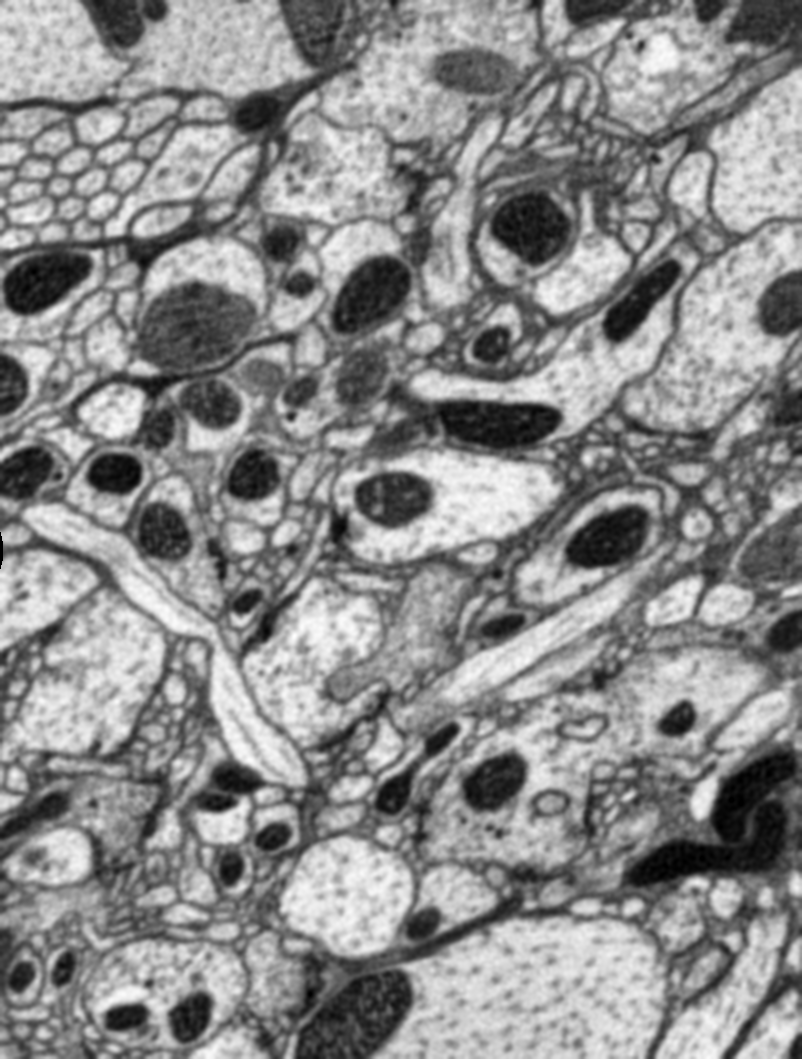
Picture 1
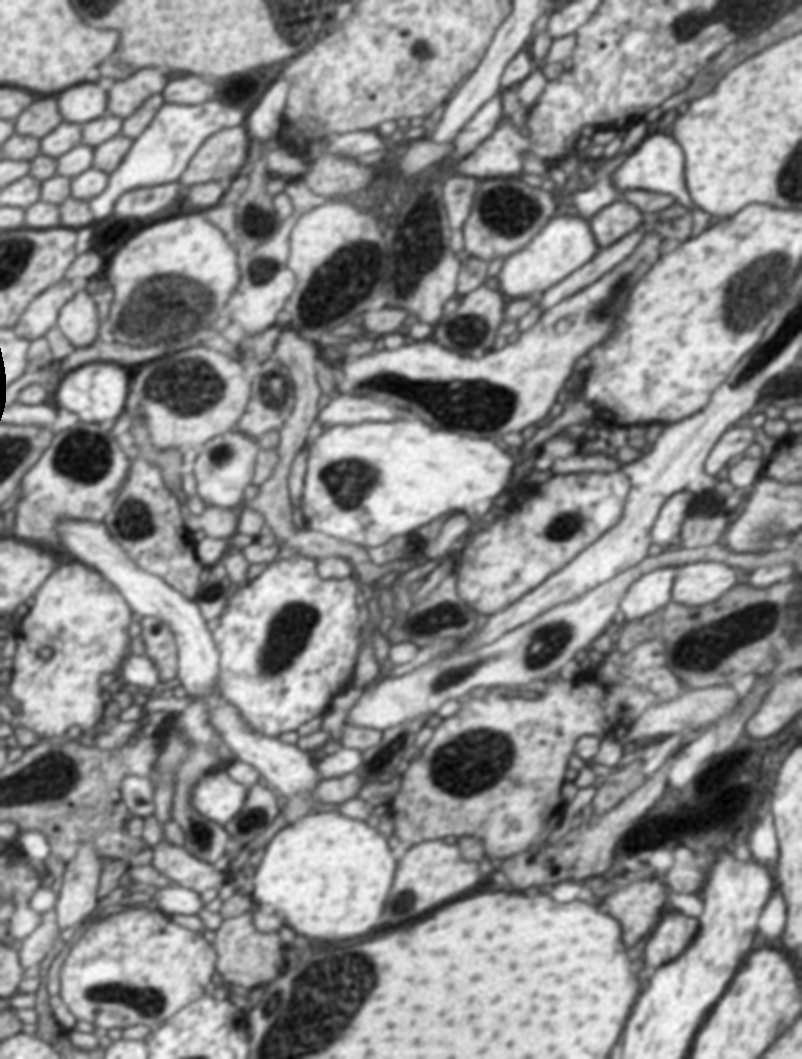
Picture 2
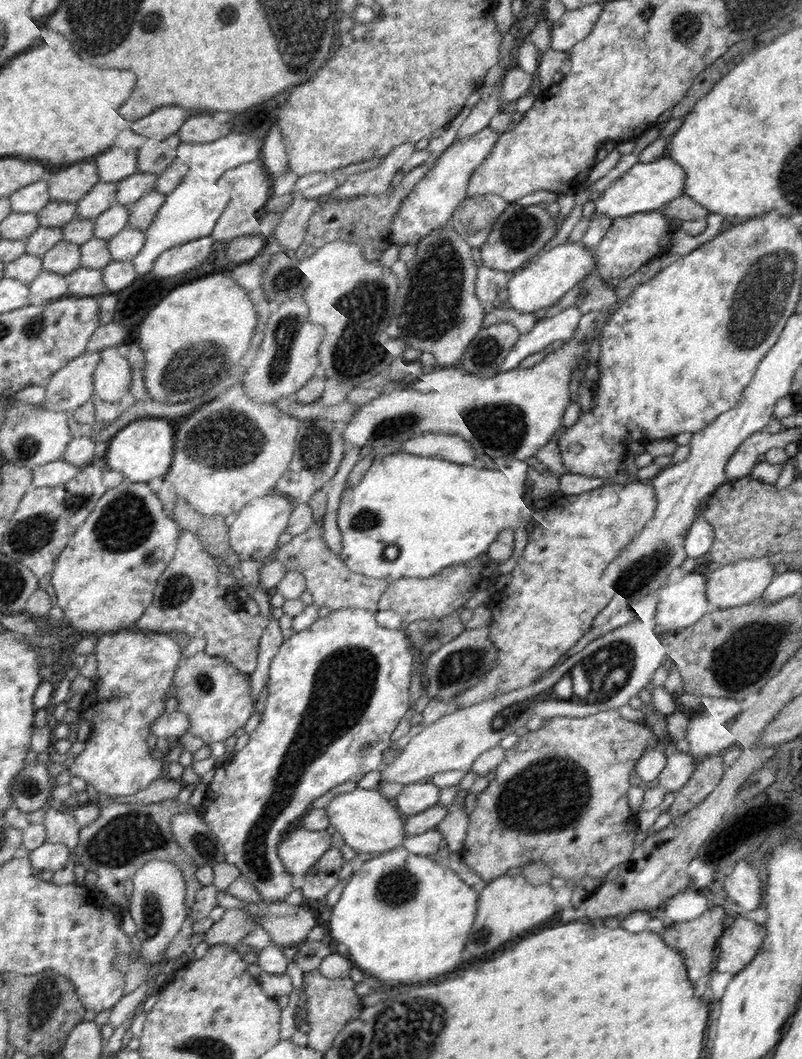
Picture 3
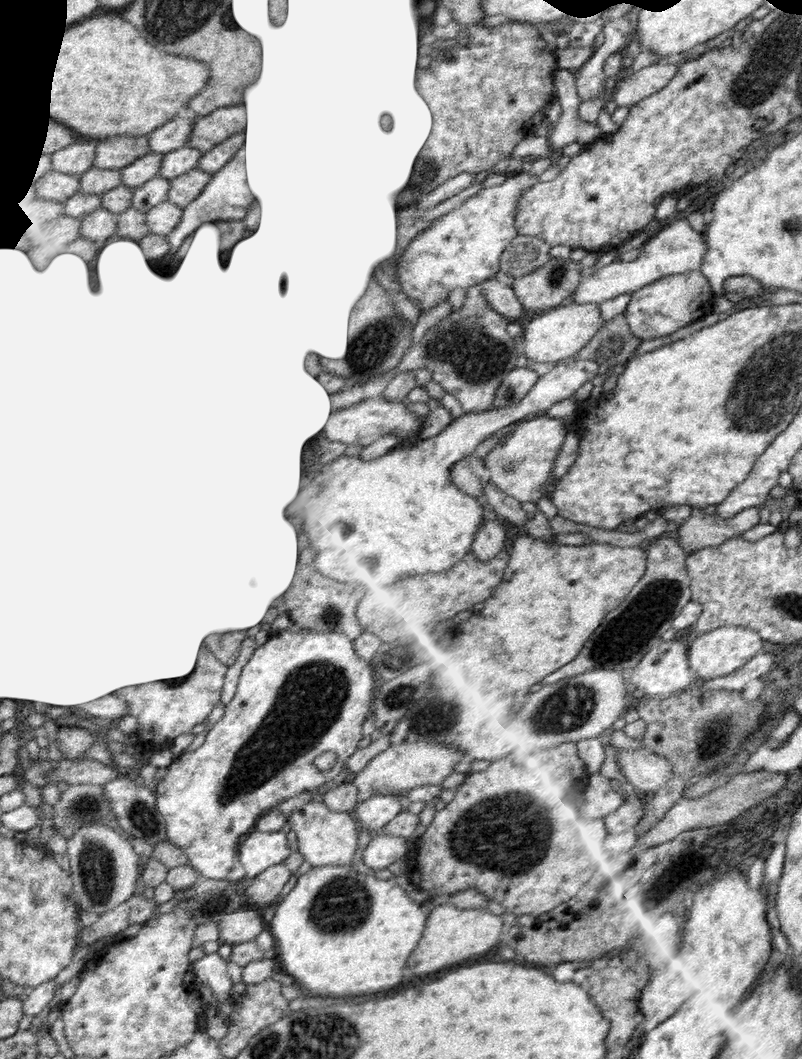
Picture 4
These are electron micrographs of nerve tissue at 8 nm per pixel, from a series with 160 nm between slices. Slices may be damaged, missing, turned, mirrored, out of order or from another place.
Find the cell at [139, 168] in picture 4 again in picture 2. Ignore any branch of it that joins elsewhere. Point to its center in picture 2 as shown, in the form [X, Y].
[68, 135]

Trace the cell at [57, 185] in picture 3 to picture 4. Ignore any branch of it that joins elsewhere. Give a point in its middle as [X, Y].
[115, 154]

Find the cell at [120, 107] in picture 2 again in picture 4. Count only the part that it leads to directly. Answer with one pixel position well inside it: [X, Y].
[210, 130]

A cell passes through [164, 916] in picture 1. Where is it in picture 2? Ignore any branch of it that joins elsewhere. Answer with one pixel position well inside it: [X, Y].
[176, 900]

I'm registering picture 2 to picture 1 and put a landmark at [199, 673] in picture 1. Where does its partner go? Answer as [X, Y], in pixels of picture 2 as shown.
[172, 653]

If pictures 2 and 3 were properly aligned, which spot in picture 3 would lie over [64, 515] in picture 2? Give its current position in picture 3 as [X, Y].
[113, 577]

